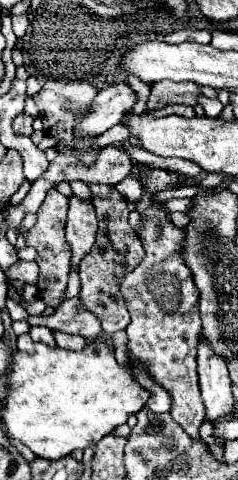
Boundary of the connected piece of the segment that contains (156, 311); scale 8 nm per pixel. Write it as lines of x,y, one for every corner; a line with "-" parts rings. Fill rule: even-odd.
137,165
143,183
143,197
137,201
137,211
141,215
141,227
137,231
145,257
143,261
121,281
121,293
125,297
127,309
131,313
131,323
127,325
127,339
131,355
163,385
171,395
171,417
183,427
191,439
199,439
199,429
205,421
205,405
197,383
197,335
201,331
199,317
199,293
193,283
193,275
183,261
183,239
185,229
171,223
169,213
161,203
153,203
155,195
165,189
185,185
183,175
153,169
147,165

